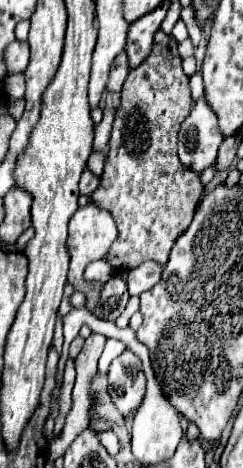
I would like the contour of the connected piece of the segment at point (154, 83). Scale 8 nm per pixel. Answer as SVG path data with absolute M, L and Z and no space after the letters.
M163 30L155 34L155 44L151 54L133 70L129 70L129 76L121 90L121 106L117 108L111 140L109 140L109 152L105 170L101 176L99 188L93 192L91 200L109 210L117 222L119 236L113 242L111 250L107 252L105 260L113 266L115 274L129 270L135 270L147 260L153 260L157 264L167 262L167 254L171 246L175 244L175 238L187 230L191 224L191 218L195 214L195 206L199 204L205 186L201 184L201 178L197 172L187 170L179 158L177 158L177 132L183 122L183 118L189 114L193 106L191 100L191 88L189 88L189 76L181 68L181 56L177 52L177 40Z

